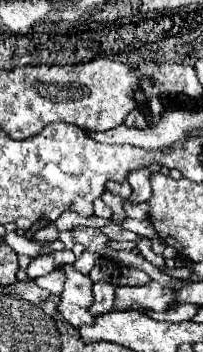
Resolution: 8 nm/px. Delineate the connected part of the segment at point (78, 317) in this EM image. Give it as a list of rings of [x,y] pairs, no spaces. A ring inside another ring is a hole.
[[[63,264],[57,268],[65,274],[65,288],[61,292],[59,312],[75,328],[95,324],[95,316],[89,312],[91,302],[93,302],[91,278],[87,274],[81,274],[79,270],[75,270],[71,264]]]

